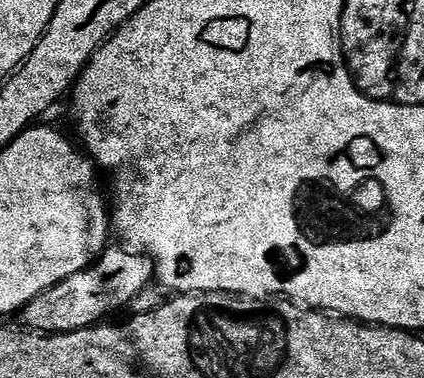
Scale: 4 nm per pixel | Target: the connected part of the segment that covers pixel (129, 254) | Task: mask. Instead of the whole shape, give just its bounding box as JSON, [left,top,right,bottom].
[21,246,154,336]

